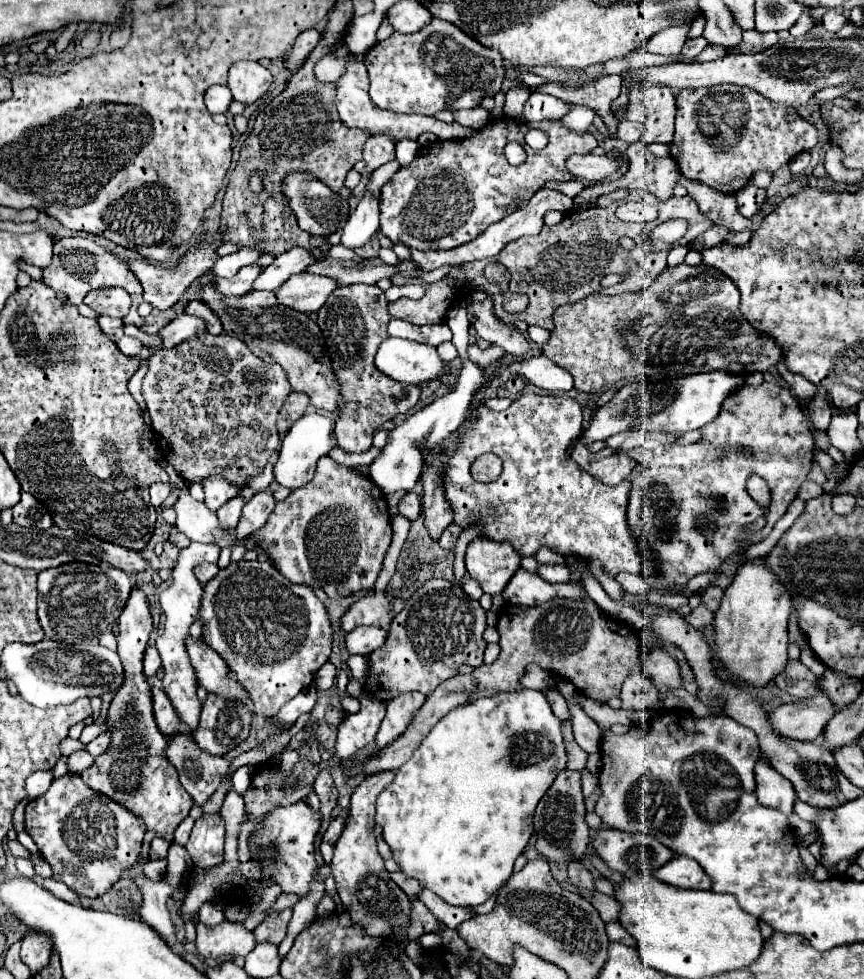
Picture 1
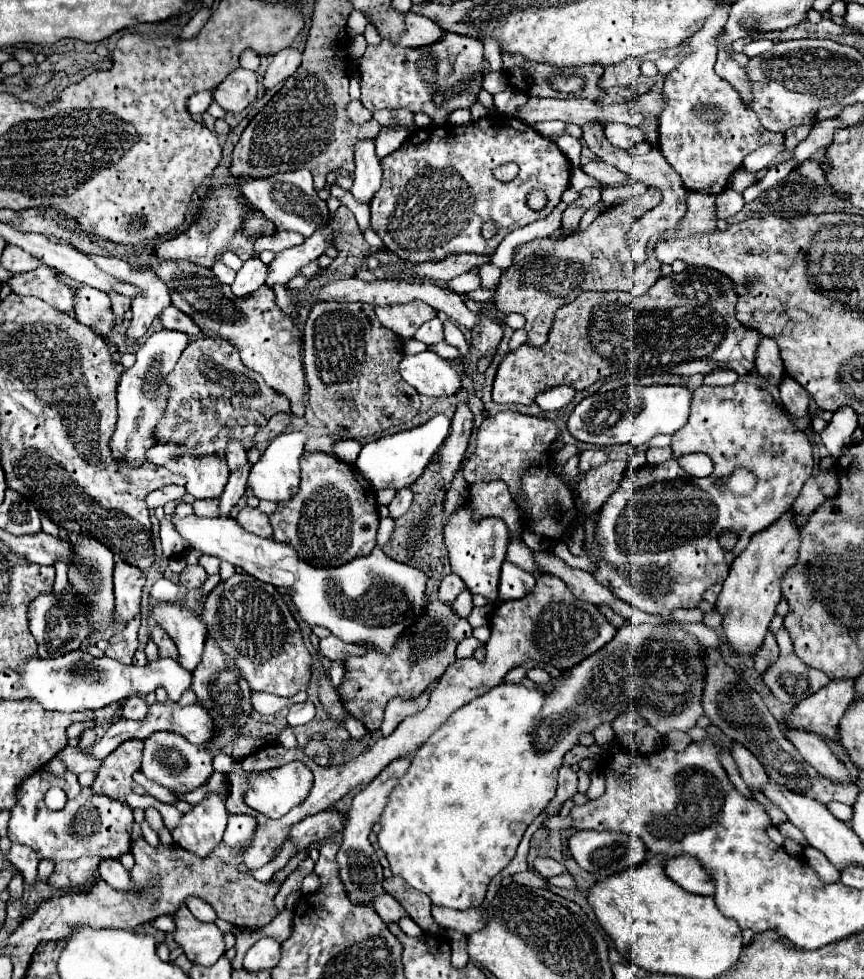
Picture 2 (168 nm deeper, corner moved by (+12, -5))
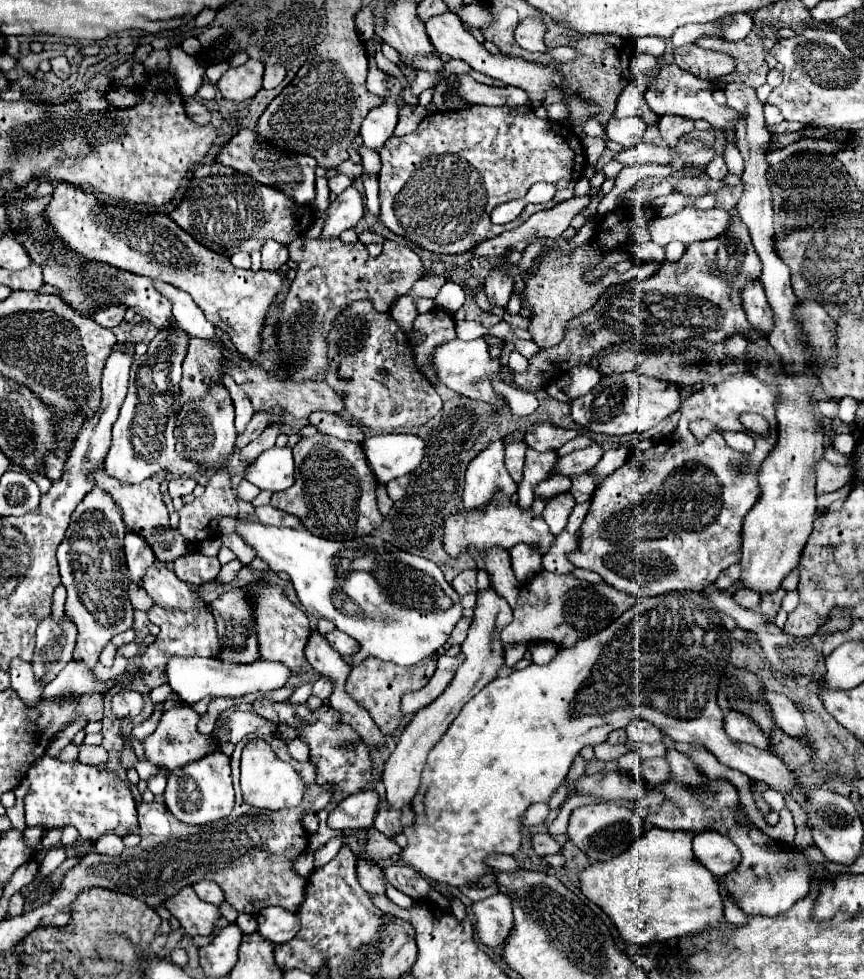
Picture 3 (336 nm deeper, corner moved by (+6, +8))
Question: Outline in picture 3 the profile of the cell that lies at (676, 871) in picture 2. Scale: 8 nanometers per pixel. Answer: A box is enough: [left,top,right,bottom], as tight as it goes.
[693,832,739,878]

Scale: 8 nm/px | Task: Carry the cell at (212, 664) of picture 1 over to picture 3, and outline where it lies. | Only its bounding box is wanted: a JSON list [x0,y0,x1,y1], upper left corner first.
[141,564,201,610]

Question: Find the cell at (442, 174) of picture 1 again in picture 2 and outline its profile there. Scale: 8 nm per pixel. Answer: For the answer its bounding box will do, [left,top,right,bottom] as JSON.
[371,113,571,265]

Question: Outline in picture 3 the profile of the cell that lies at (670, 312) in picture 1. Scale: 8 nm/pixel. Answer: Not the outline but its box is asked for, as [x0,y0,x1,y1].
[511,216,761,392]

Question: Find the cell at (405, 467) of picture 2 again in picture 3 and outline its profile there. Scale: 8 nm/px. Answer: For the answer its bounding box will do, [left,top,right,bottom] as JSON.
[361,434,425,484]

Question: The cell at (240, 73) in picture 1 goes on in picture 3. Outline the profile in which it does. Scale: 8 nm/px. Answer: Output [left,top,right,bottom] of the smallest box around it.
[217,58,263,102]

